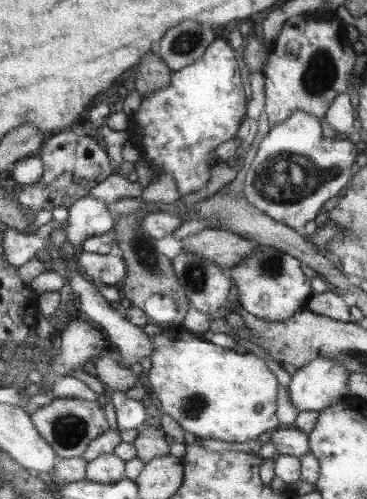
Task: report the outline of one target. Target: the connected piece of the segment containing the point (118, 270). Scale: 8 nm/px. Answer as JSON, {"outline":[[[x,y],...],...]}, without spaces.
{"outline":[[[115,251],[105,255],[81,252],[73,258],[83,268],[88,279],[113,287],[125,277],[126,269],[121,256]]]}

